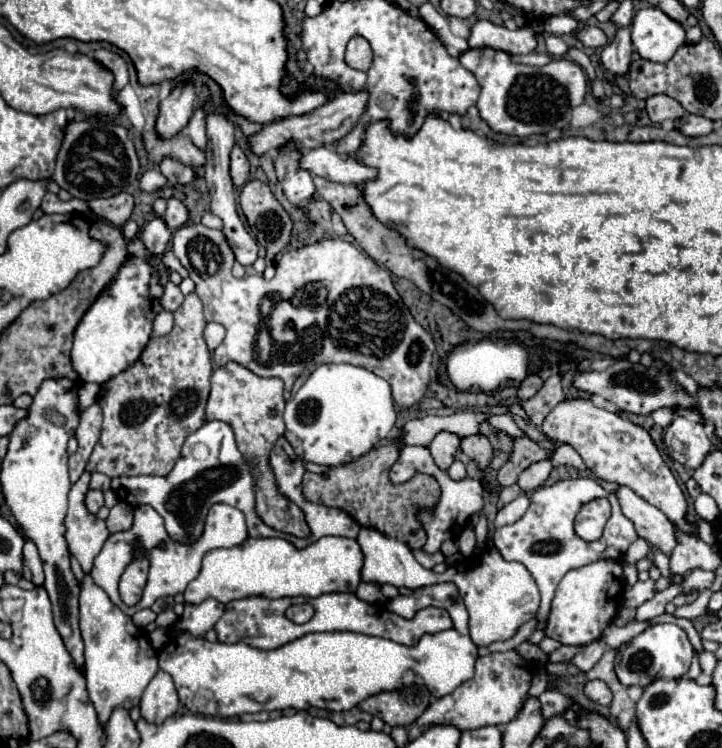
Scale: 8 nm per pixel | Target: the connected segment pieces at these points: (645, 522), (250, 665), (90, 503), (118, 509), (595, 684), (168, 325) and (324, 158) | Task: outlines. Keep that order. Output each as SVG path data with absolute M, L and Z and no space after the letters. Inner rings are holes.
M620 486L616 492L616 498L620 502L622 514L632 520L636 532L640 538L650 542L652 546L658 546L662 552L670 556L672 548L676 546L674 538L674 526L672 522L650 502L636 496L630 488Z
M446 582L418 588L410 596L392 598L388 606L412 608L412 616L420 608L442 606L444 610L448 610L454 626L444 632L424 634L418 646L414 648L406 648L392 640L372 638L354 632L324 632L306 634L274 650L260 650L244 642L208 642L204 638L192 638L192 634L186 632L160 650L160 668L172 676L180 702L190 712L222 718L240 716L244 712L272 712L284 708L322 708L342 712L354 708L368 696L386 690L400 690L400 686L404 688L410 684L424 684L428 686L434 698L442 698L454 692L464 680L470 680L474 676L478 650L476 644L470 640L468 612L464 610L464 602L454 584ZM218 700L228 700L228 704L240 700L240 710L234 710L234 706L228 706L228 710L218 710ZM246 702L248 706L244 706Z
M88 490L86 494L86 508L88 512L96 514L104 506L104 494L100 490Z
M118 502L110 510L110 516L106 520L106 526L108 526L110 532L124 532L124 530L132 528L132 516L134 516L134 508L130 504Z
M588 680L586 686L584 686L584 694L586 694L592 702L596 702L596 704L600 704L600 706L608 706L610 700L612 700L610 688L608 688L604 682L600 682L600 680Z
M162 310L154 320L152 336L164 336L164 334L168 334L172 330L172 326L174 326L174 314L168 312L168 310Z
M316 148L304 152L300 158L300 168L308 170L312 176L322 176L340 184L364 184L376 178L376 170L356 162L352 156L336 154L330 148Z

